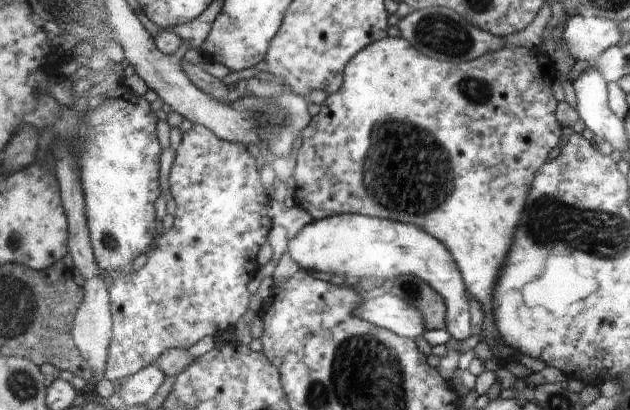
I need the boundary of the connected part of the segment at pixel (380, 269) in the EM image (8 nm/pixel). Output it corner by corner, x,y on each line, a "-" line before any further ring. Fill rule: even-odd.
347,213
331,215
327,218
313,221
301,230
296,238
288,242
288,250
291,258
298,264
299,268
319,270
325,274
338,274
339,276
355,276
355,278
377,278
395,279
399,275
413,275
427,284
432,285
448,304
448,327
446,330
456,340
462,341
469,336
469,300
467,300
466,284
463,284
463,276
454,260
452,253
437,237
428,233
417,225
370,217
369,215
358,215

